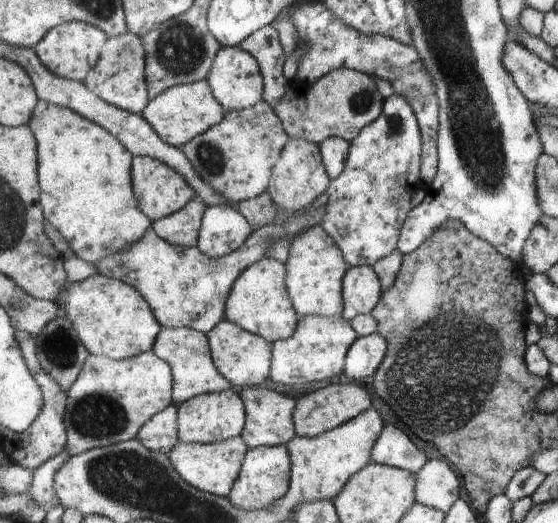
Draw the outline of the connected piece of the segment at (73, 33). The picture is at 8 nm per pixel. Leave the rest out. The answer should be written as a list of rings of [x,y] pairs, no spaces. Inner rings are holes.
[[[69,21],[52,28],[44,39],[34,46],[34,49],[41,62],[53,74],[83,83],[88,78],[89,71],[100,62],[104,44],[108,42],[109,37],[106,32],[94,24],[85,21]]]

